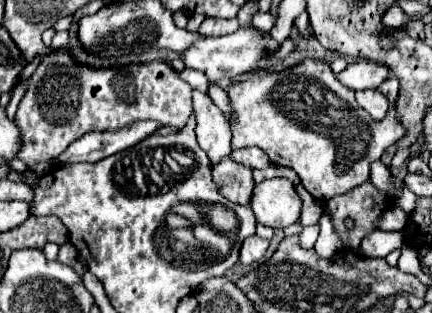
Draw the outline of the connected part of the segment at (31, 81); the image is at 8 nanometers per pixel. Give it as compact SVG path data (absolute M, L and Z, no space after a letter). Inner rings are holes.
M68 48L50 50L40 56L40 64L28 78L28 88L16 112L20 130L20 150L16 158L34 166L58 158L74 140L88 132L116 132L138 120L156 120L182 130L192 116L192 88L164 60L132 66L94 68L78 64ZM58 60L70 60L58 64Z

